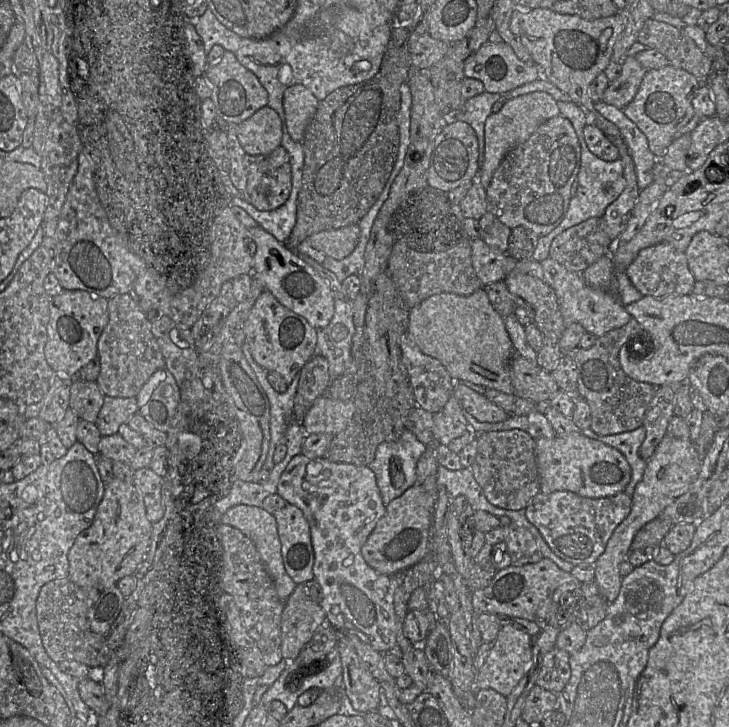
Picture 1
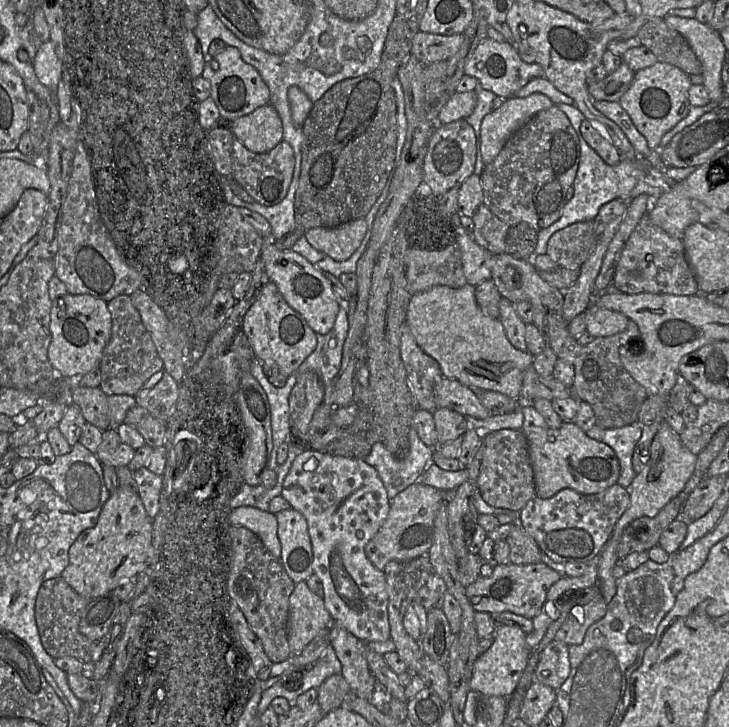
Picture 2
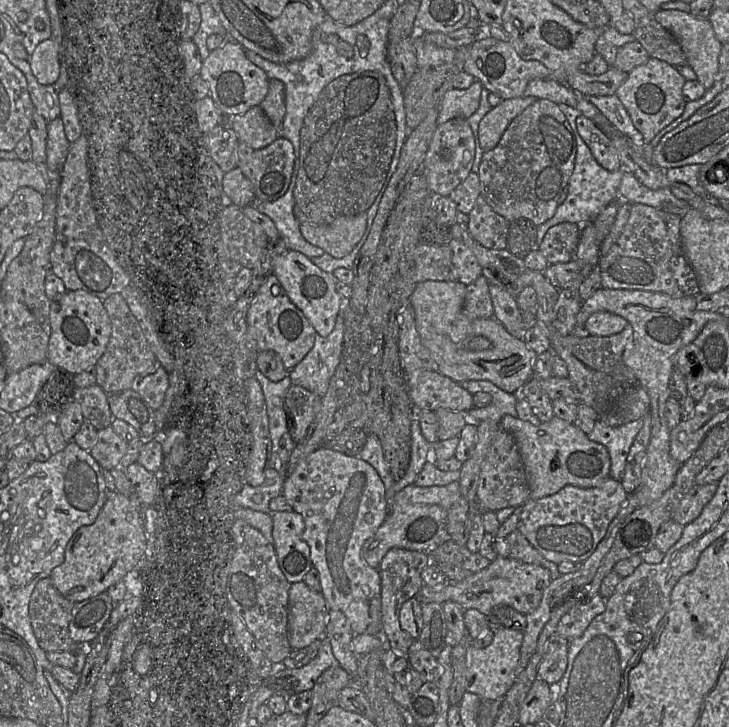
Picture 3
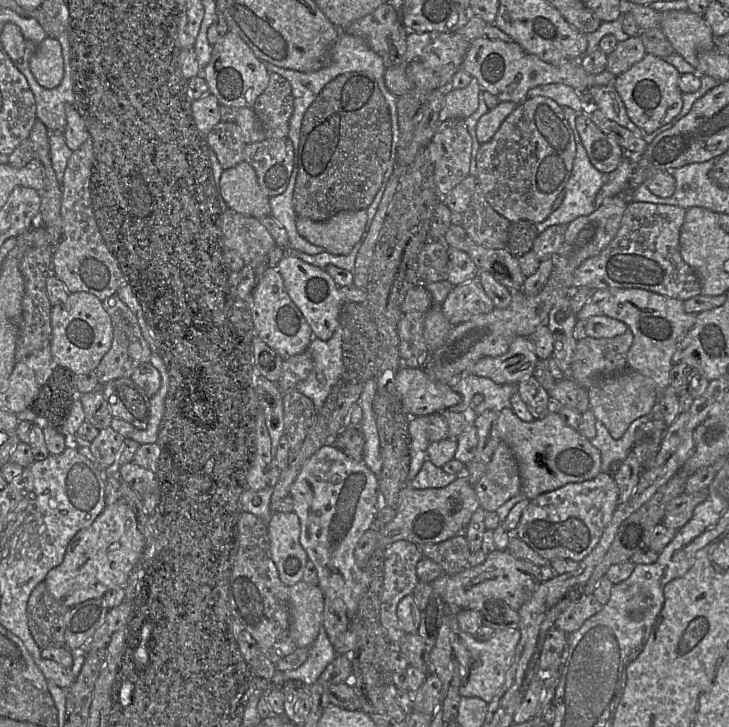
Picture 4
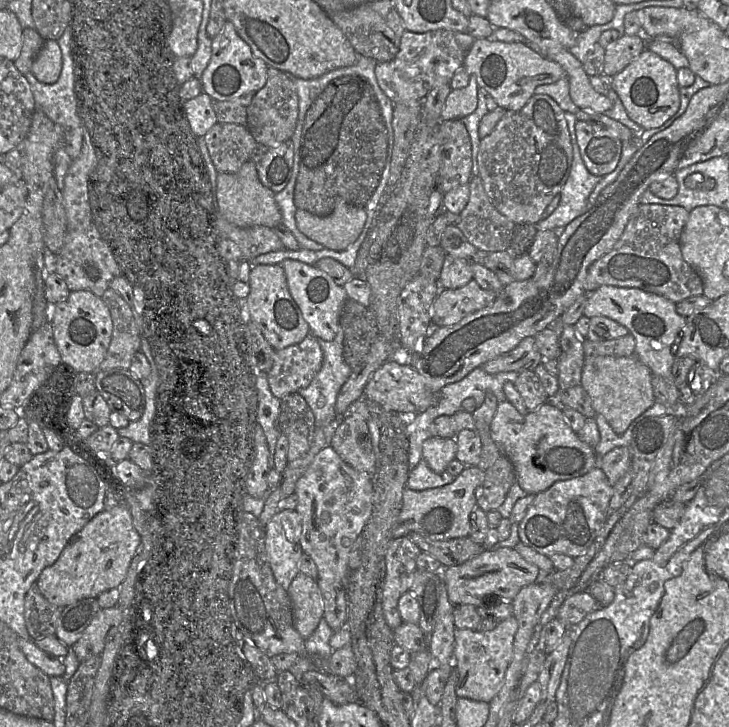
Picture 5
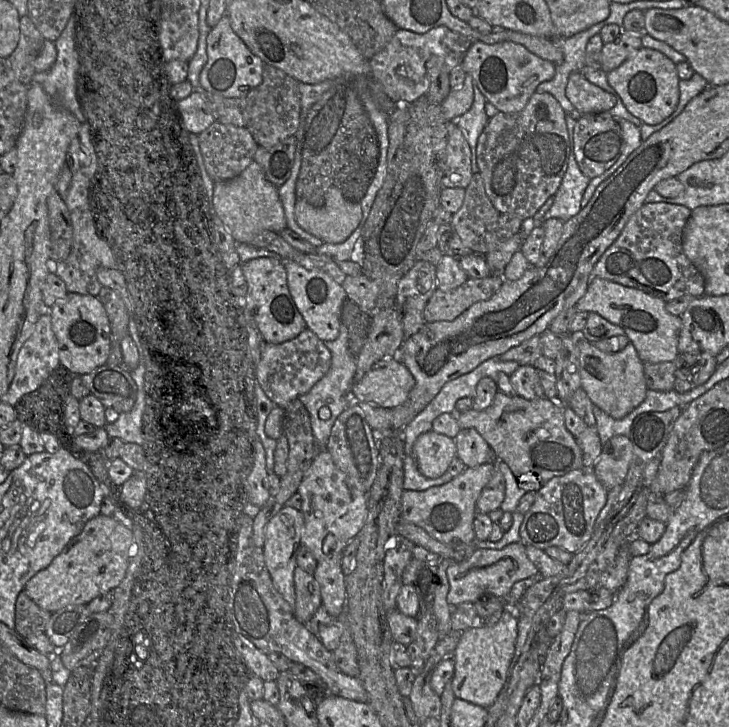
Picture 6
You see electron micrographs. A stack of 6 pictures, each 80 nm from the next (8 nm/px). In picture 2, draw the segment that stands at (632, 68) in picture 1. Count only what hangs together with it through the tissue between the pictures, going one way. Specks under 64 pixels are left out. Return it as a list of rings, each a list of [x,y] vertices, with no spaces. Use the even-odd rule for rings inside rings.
[[[621,62],[621,65],[604,79],[589,83],[588,92],[592,99],[619,102],[622,95],[629,89],[635,72]]]

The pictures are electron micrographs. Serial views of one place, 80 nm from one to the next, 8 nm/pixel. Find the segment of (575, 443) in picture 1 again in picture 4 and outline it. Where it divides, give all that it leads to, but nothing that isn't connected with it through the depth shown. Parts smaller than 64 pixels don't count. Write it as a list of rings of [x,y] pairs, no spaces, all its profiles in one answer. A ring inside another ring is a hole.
[[[504,408],[498,414],[497,431],[518,462],[521,492],[529,500],[568,483],[591,480],[601,472],[600,451],[577,429],[568,426],[556,411],[549,411],[542,419],[525,422],[512,408]]]

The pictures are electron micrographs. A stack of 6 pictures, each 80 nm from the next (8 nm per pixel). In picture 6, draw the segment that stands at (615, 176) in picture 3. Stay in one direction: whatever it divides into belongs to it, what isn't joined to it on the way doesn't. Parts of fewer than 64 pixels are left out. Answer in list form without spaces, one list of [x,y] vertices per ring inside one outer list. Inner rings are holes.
[[[570,114],[566,115],[566,124],[570,137],[568,167],[557,192],[553,196],[553,204],[546,212],[543,220],[556,218],[566,222],[582,209],[581,200],[591,179],[581,172],[573,152],[573,135],[576,122],[577,120]]]

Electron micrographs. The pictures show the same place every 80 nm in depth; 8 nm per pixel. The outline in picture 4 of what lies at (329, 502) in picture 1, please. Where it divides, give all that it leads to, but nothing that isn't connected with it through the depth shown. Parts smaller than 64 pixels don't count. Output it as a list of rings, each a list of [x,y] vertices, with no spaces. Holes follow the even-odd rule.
[[[329,441],[302,466],[291,484],[289,494],[293,499],[293,511],[300,520],[300,544],[317,570],[318,586],[325,598],[339,598],[344,602],[351,620],[369,585],[369,576],[357,565],[354,552],[362,535],[371,528],[380,508],[381,492],[378,477],[363,461],[351,459]]]

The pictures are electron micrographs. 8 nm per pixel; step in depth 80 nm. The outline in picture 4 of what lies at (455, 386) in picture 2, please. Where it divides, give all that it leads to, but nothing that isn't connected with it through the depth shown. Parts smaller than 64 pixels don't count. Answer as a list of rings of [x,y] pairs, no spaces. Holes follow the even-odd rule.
[[[400,366],[395,372],[395,387],[410,417],[442,413],[461,401],[450,384],[431,378],[422,368]]]

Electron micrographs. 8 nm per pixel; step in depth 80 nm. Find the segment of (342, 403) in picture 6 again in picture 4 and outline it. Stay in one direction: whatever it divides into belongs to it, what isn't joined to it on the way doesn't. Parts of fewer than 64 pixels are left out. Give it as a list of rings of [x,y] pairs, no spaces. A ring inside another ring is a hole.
[[[338,325],[328,340],[313,337],[307,349],[311,354],[313,367],[295,389],[311,399],[317,410],[323,406],[332,388],[342,378],[342,344],[343,330]]]

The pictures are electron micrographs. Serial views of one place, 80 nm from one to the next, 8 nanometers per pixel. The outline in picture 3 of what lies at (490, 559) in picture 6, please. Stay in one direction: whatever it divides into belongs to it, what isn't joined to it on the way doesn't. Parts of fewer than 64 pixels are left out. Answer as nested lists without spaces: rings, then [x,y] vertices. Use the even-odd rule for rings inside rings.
[[[498,556],[479,572],[459,582],[447,581],[436,586],[423,585],[415,596],[420,603],[439,603],[448,600],[458,603],[464,610],[476,609],[484,615],[497,605],[508,605],[521,614],[535,610],[544,590],[550,585],[550,572],[539,564],[525,563],[511,557]]]

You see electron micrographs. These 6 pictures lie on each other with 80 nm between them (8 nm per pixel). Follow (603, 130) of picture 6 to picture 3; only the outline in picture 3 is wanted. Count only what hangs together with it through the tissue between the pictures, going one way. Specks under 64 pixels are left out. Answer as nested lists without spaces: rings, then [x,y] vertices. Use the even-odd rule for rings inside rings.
[[[582,115],[576,119],[579,135],[591,150],[596,161],[610,172],[621,169],[619,153],[610,138],[597,124]]]

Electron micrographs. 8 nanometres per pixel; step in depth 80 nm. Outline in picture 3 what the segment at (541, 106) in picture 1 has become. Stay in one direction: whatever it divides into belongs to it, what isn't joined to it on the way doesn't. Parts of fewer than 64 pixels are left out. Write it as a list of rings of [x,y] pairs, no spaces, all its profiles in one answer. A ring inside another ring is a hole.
[[[517,97],[502,100],[480,120],[478,137],[483,153],[493,149],[510,122],[525,108],[538,100],[535,97]]]

